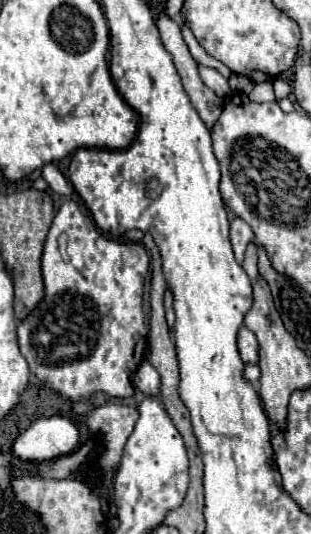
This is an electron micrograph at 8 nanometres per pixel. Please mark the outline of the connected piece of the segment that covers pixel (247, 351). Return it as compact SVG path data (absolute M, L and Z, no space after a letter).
M242 327L238 331L238 351L240 351L240 357L246 365L258 363L258 341L256 341L254 333L248 331L246 327Z

